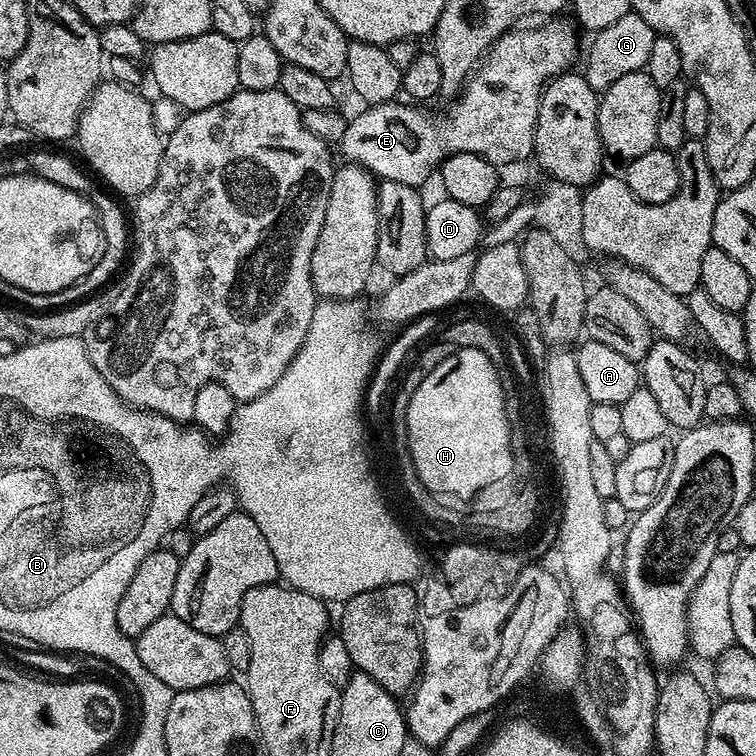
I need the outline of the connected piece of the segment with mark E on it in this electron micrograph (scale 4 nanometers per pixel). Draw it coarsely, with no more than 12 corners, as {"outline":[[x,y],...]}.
{"outline":[[573,21],[499,36],[448,117],[393,102],[348,120],[349,164],[420,188],[459,152],[533,155]]}

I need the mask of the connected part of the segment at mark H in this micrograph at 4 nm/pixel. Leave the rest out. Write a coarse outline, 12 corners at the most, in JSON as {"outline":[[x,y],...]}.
{"outline":[[458,348],[402,420],[422,484],[486,484],[509,466],[504,385]]}

